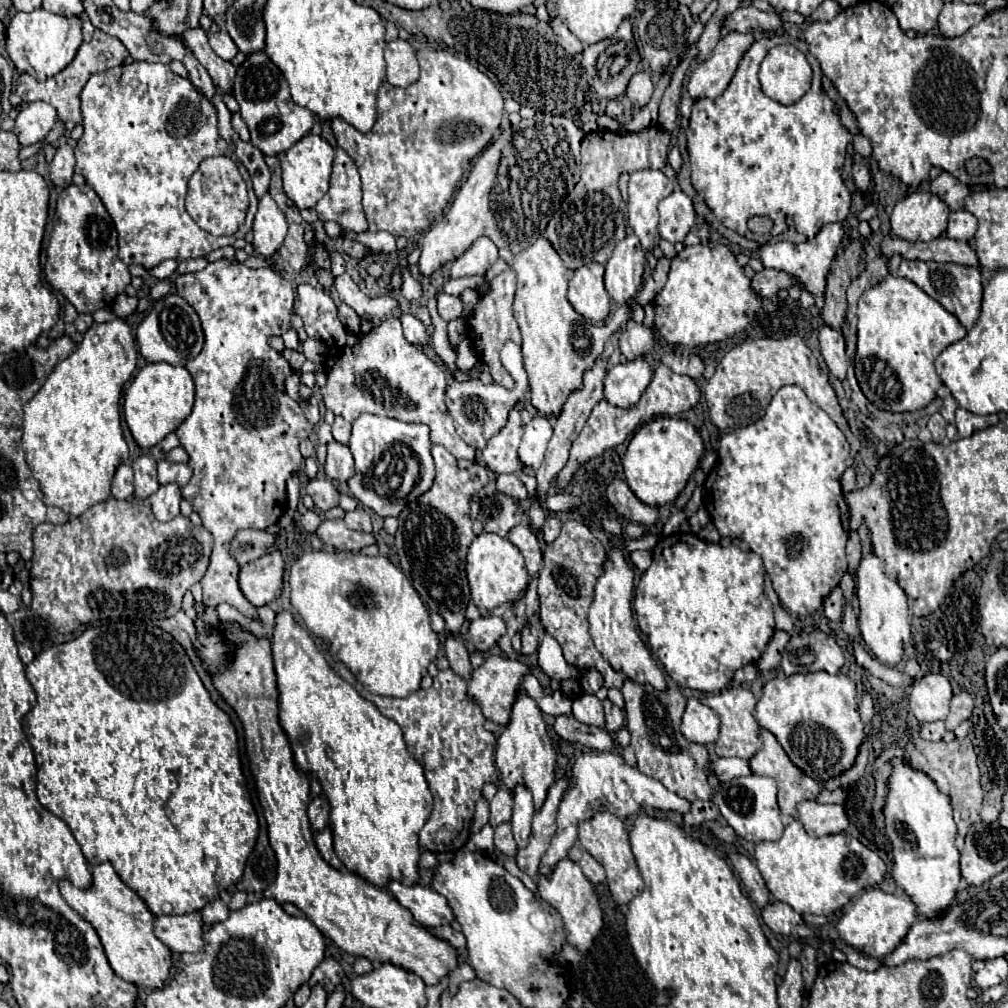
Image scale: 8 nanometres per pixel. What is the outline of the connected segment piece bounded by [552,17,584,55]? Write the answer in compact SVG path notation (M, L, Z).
M558 17L552 19L552 31L554 31L556 43L558 43L562 49L566 49L570 55L578 55L578 53L584 51L582 41L580 41L576 35L572 35L572 33L568 31L568 27L566 27Z

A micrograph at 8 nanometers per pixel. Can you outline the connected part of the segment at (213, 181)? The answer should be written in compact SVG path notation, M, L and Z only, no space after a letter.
M208 157L200 163L196 173L188 181L186 211L204 231L212 235L234 235L238 231L248 211L248 193L246 183L230 157Z

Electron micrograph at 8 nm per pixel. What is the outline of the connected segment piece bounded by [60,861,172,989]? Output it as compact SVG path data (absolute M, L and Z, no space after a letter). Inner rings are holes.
M108 861L94 865L92 875L94 883L86 891L74 887L68 881L60 881L62 897L78 915L82 915L86 921L94 925L104 945L110 967L120 979L148 989L164 987L172 967L172 951L154 935L154 913L148 909L144 899L140 899L138 893L132 891L118 877L118 873Z

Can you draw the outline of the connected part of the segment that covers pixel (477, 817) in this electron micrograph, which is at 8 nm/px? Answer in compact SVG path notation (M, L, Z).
M480 797L478 803L476 803L472 833L478 833L486 823L488 823L488 799L486 799L486 797Z

